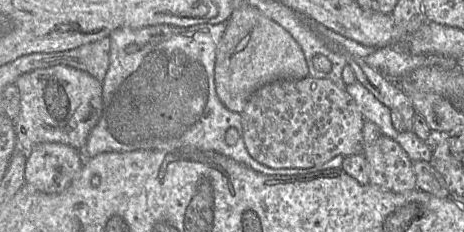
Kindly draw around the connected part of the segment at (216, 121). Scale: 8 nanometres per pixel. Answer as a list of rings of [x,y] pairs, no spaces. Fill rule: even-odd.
[[[226,22],[219,24],[198,24],[190,27],[154,25],[140,29],[121,27],[109,36],[109,68],[102,86],[102,114],[90,132],[84,146],[83,160],[104,152],[130,152],[152,150],[172,152],[183,147],[214,151],[244,164],[256,172],[267,175],[304,175],[320,170],[341,168],[346,156],[338,155],[322,164],[309,168],[271,168],[253,159],[244,143],[241,114],[232,112],[220,101],[214,82],[214,68],[219,43],[226,30]],[[229,128],[238,132],[234,145],[225,142]]]

